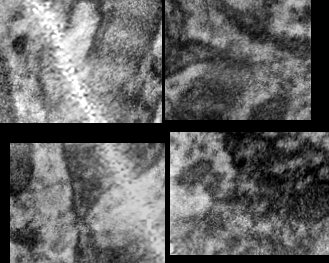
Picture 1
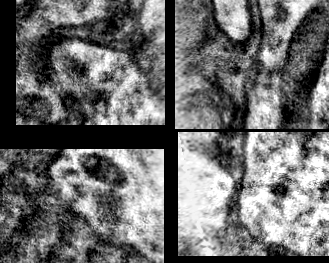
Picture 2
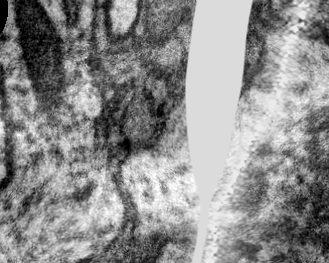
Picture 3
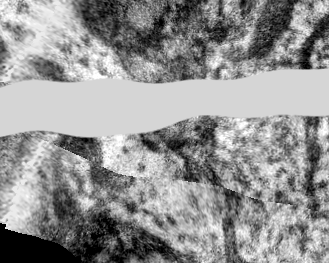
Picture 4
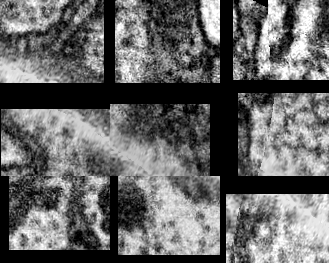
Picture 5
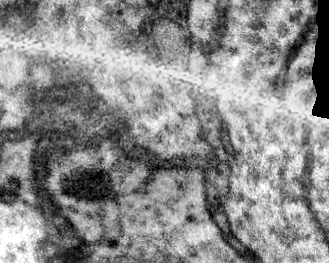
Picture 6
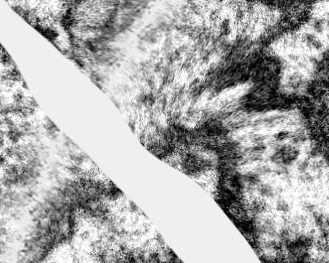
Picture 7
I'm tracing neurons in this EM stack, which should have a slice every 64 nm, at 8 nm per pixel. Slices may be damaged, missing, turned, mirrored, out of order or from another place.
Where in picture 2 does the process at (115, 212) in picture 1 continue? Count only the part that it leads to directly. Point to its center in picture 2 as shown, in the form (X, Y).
(109, 175)

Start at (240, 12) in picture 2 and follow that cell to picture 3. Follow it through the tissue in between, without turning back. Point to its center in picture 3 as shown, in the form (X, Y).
(124, 5)

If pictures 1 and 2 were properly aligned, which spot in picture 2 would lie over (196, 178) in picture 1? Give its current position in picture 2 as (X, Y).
(99, 175)

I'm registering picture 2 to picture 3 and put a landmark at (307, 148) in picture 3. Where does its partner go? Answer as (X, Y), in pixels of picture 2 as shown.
(46, 163)

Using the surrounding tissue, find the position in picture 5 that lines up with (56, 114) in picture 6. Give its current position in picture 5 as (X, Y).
(90, 163)

